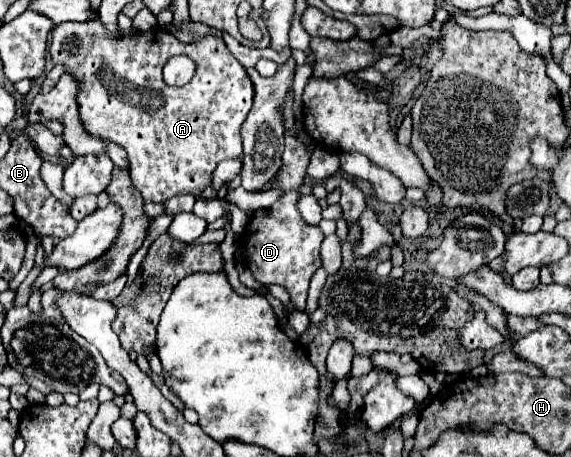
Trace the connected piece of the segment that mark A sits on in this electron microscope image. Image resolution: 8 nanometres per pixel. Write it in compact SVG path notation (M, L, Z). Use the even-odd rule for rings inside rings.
M66 21L52 29L50 59L54 65L62 65L66 73L76 77L76 103L86 131L116 143L126 151L130 161L128 173L144 201L160 203L182 193L198 195L210 185L212 173L220 161L244 157L240 127L252 109L254 85L246 73L246 67L240 65L220 37L202 37L192 43L182 43L164 27L132 33L118 29L116 37L112 37L102 21ZM182 53L192 53L196 73L188 85L170 87L162 79L162 67L170 57Z

